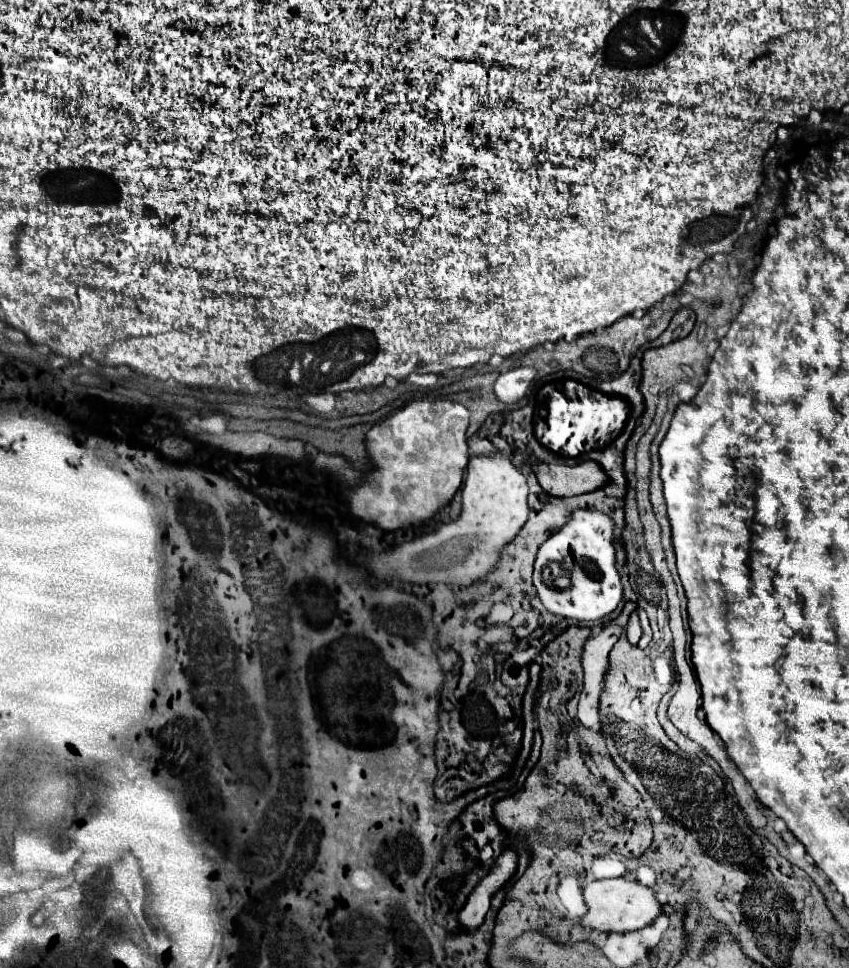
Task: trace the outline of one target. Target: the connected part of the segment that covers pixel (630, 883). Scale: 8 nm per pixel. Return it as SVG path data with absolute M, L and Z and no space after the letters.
M603 879L603 881L593 881L587 883L583 889L585 903L589 911L581 917L581 927L599 931L599 933L627 933L627 931L637 931L645 925L649 925L659 913L661 905L655 899L655 891L651 887L639 885L633 879Z

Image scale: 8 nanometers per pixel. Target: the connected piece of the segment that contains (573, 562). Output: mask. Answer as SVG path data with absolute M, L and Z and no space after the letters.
M585 507L577 509L571 521L539 547L533 585L537 589L537 597L549 613L575 621L599 621L617 609L623 589L615 569L615 547L611 537L611 519Z

